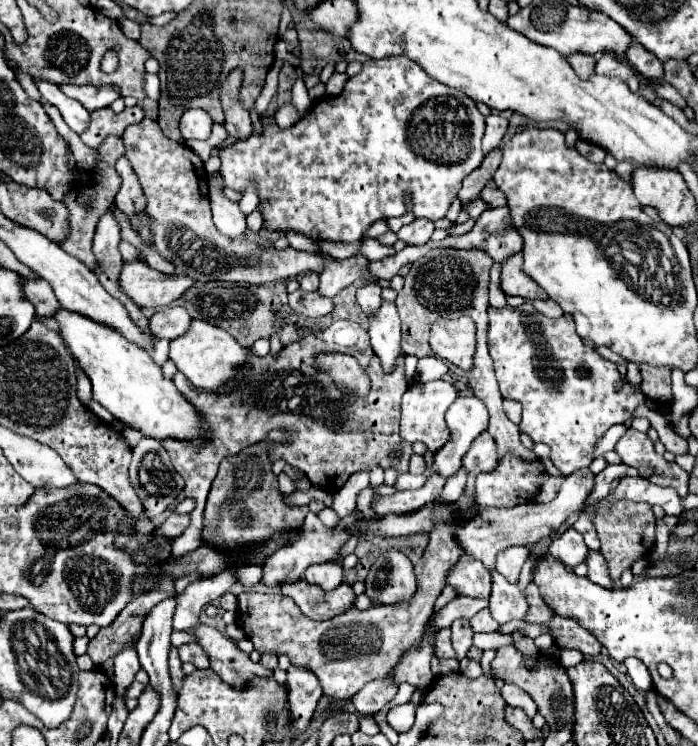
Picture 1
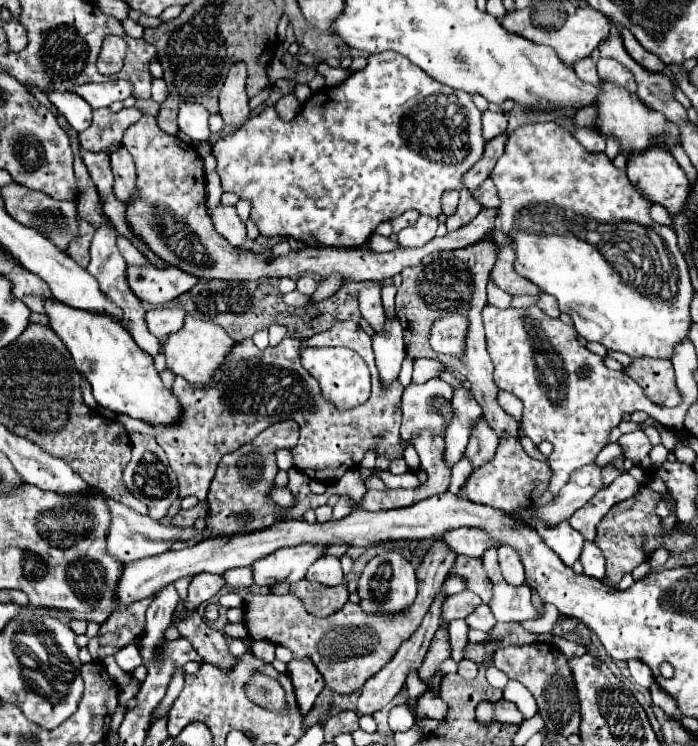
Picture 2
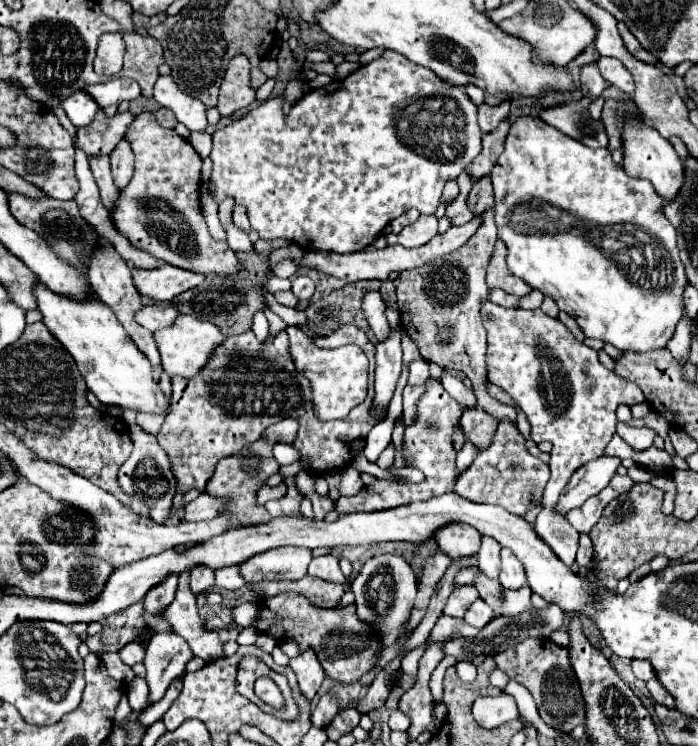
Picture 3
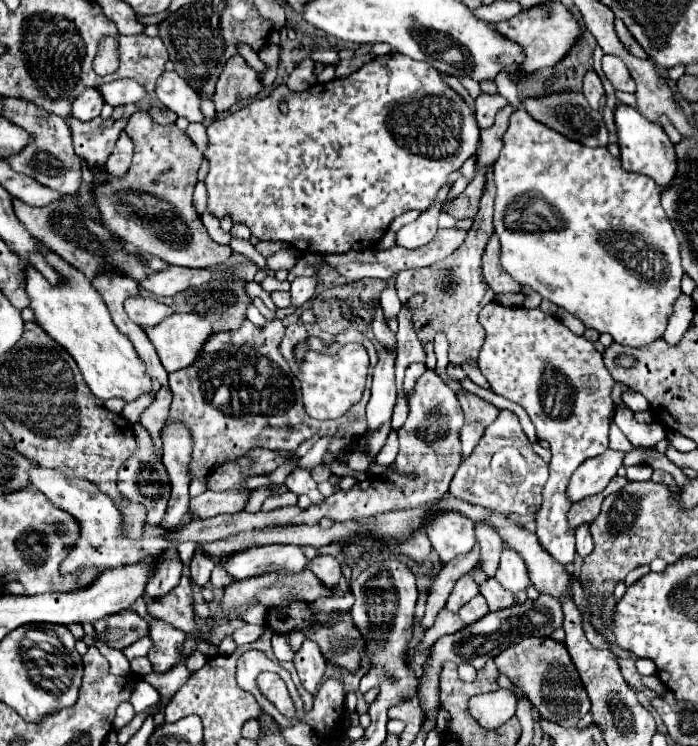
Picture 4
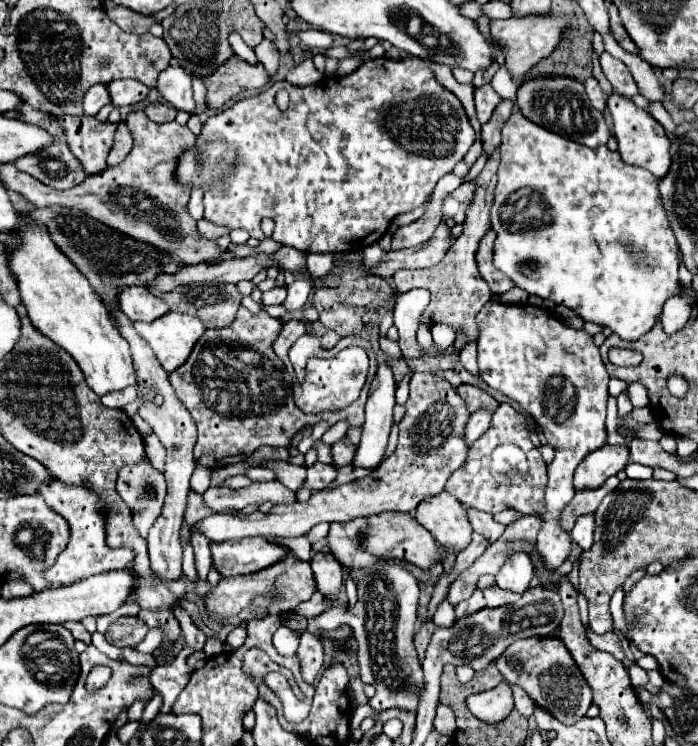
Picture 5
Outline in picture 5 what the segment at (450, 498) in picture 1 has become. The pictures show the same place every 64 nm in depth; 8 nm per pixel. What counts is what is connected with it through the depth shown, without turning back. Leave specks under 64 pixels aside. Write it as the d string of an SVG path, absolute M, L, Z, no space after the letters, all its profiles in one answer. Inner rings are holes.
M478 410L476 414L470 416L468 424L466 424L466 430L464 430L464 440L466 440L466 446L472 446L490 426L490 414L484 414L484 410Z

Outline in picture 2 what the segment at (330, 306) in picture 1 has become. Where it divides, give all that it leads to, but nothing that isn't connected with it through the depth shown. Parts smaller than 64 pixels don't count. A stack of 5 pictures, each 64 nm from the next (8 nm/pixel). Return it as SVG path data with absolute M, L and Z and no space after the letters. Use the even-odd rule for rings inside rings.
M296 290L296 292L290 292L290 294L284 294L284 302L288 306L294 306L294 308L308 308L310 306L310 296L304 296Z

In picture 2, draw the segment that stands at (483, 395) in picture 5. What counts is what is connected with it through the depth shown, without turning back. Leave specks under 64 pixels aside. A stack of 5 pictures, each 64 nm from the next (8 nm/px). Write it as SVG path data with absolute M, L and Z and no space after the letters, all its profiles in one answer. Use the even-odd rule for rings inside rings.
M480 422L480 426L476 426L476 430L472 430L472 438L468 442L468 450L466 450L466 458L472 462L472 468L480 468L484 464L488 464L498 448L498 438L496 432L490 430L488 422Z

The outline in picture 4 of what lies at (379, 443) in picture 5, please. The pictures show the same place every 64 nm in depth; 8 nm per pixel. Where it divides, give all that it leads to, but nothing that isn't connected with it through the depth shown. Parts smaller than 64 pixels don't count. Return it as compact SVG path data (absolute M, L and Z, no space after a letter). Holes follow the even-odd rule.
M380 350L378 364L374 366L372 398L368 402L368 430L374 430L382 422L392 418L392 408L396 404L396 350Z

